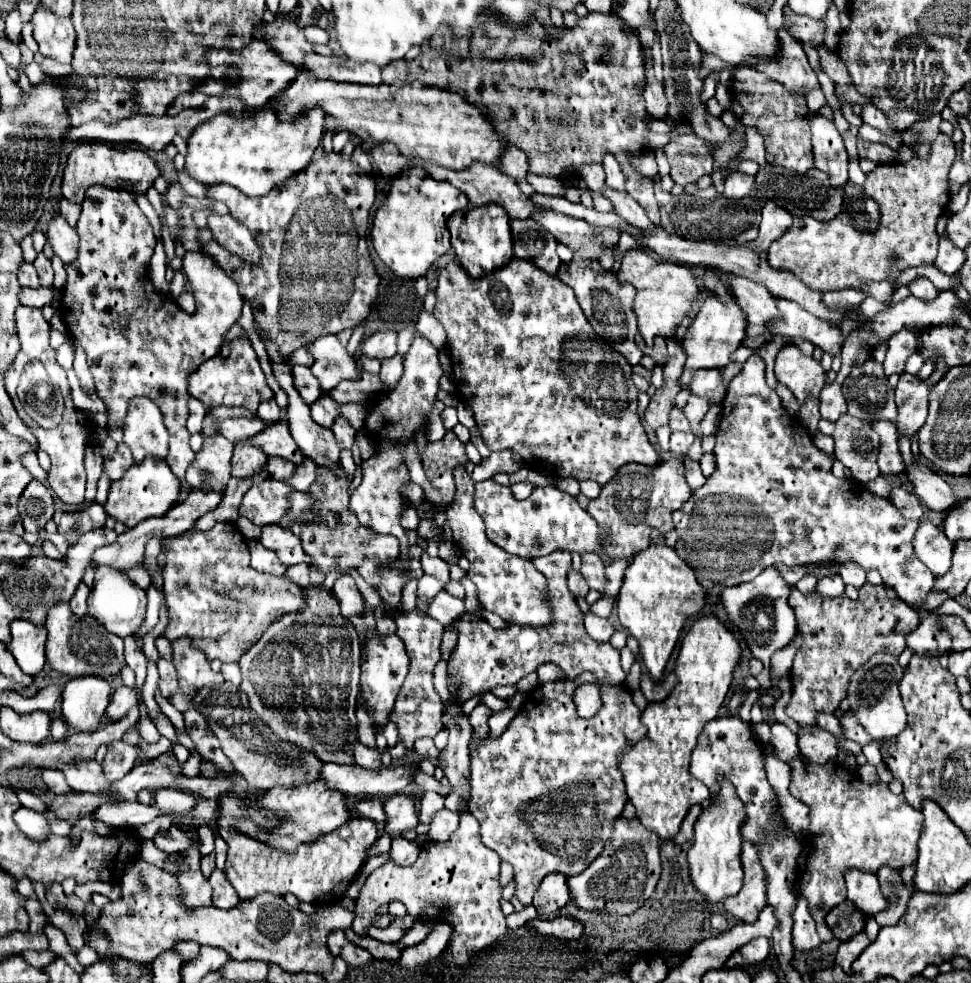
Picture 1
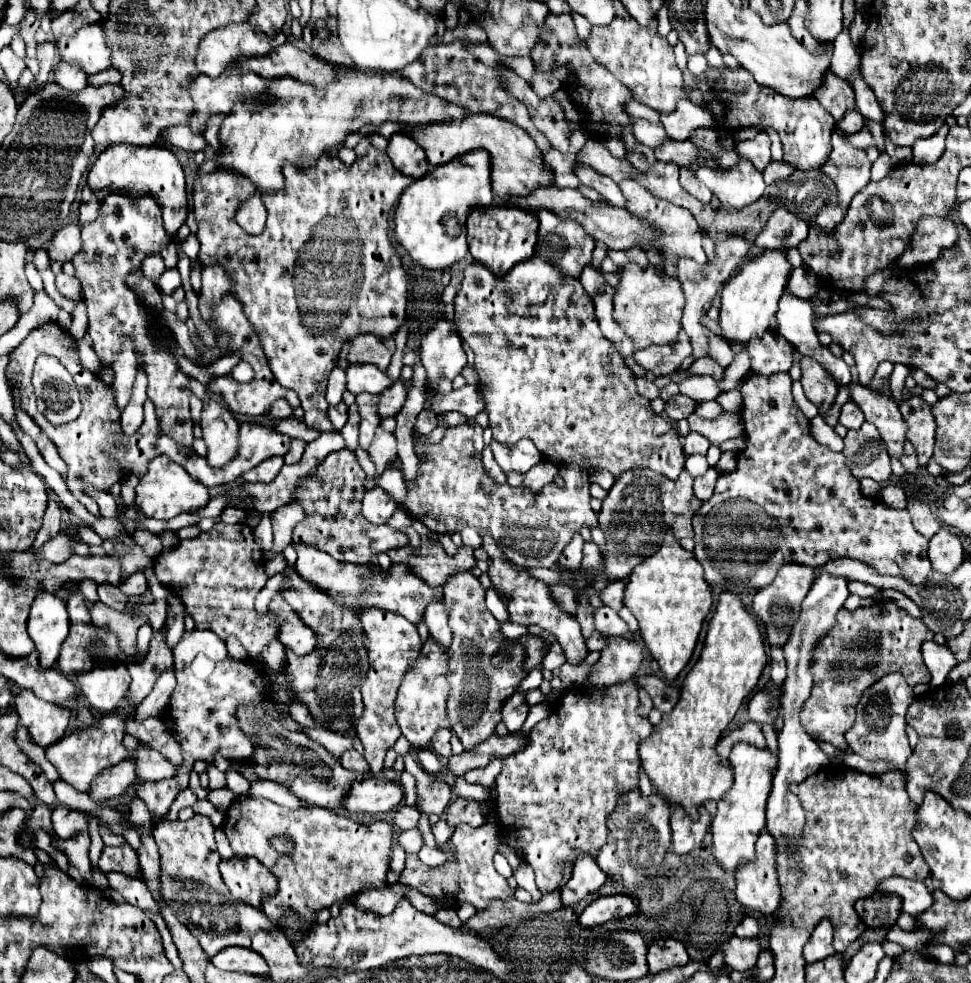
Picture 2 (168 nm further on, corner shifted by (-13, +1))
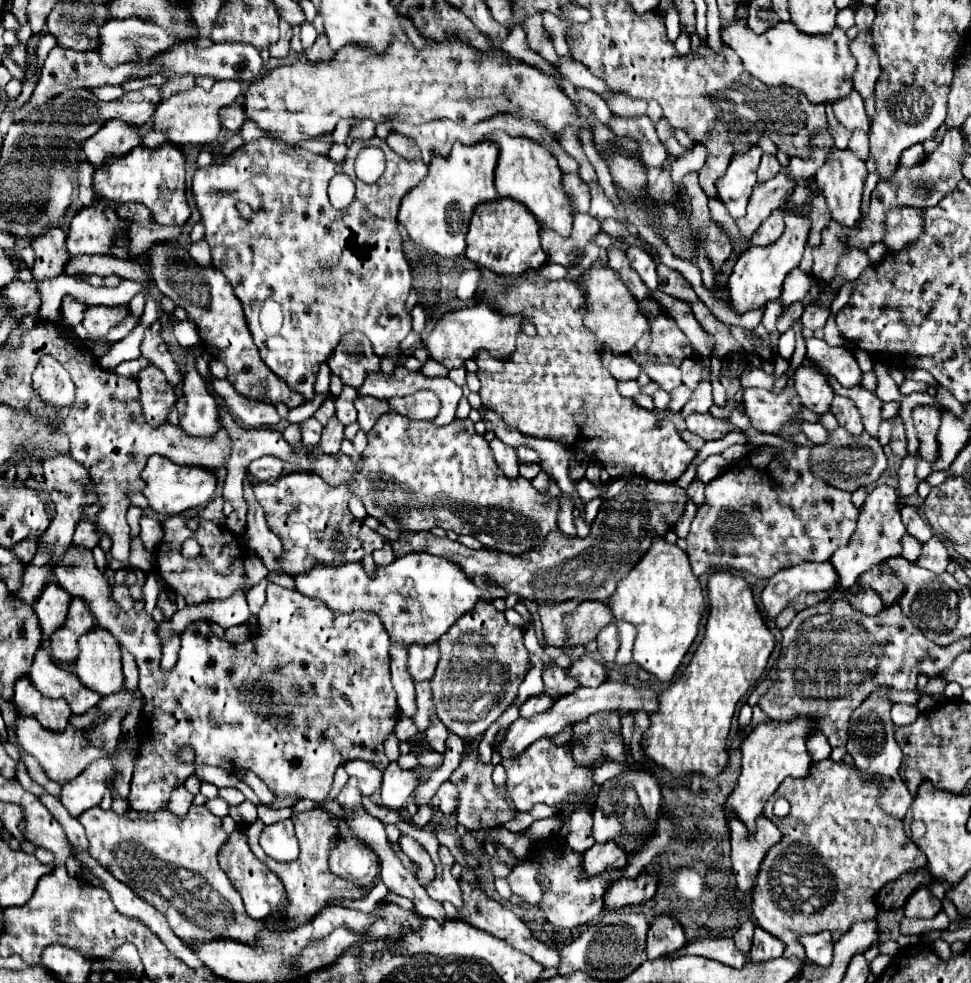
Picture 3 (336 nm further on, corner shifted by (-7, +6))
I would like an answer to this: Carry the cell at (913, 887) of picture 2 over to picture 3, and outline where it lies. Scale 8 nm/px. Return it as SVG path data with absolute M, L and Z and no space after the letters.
M919 888L913 894L915 896L911 896L905 904L907 918L933 918L941 912L941 902L931 894L931 890Z

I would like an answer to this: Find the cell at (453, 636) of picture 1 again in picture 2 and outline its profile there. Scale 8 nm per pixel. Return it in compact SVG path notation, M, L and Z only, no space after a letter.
M457 573L457 577L449 577L443 585L443 603L449 611L449 627L453 631L453 643L449 647L449 683L451 693L447 701L447 717L451 721L451 729L461 739L465 751L475 749L485 737L493 735L495 725L501 721L499 707L505 697L513 695L519 687L525 671L521 671L523 649L521 645L513 645L509 649L511 659L501 667L493 669L489 657L497 653L505 641L499 631L499 623L485 607L485 589L479 585L477 577L469 573Z

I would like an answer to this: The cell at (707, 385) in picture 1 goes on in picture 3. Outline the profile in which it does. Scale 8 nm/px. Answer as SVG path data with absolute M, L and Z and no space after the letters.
M647 362L643 364L643 370L645 374L657 382L663 390L671 392L673 388L681 386L681 370L677 366L671 366L671 364L655 364L655 362Z

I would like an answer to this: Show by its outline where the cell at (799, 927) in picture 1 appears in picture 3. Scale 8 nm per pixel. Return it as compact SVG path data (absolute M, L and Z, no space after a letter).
M819 932L811 936L801 936L801 946L805 948L807 960L811 960L817 966L831 964L833 956L833 940L829 932Z

